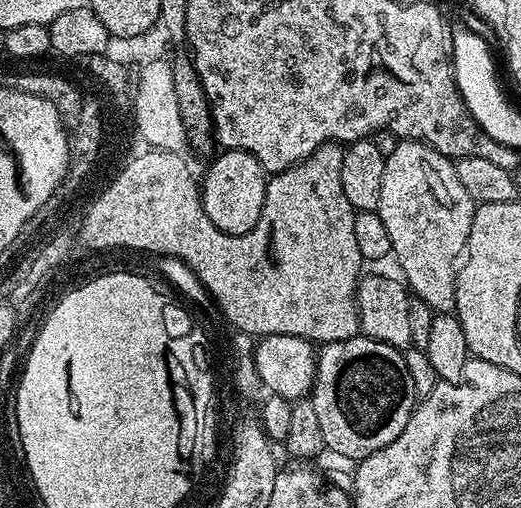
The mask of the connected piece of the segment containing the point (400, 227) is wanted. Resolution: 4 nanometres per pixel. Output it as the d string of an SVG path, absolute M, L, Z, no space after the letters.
M398 141L395 152L385 156L383 188L379 188L379 204L376 211L391 235L392 257L397 258L398 264L401 265L408 289L416 297L418 294L430 306L430 311L449 312L455 307L459 259L466 253L469 245L474 209L473 197L467 192L467 188L463 188L456 165L426 142Z

